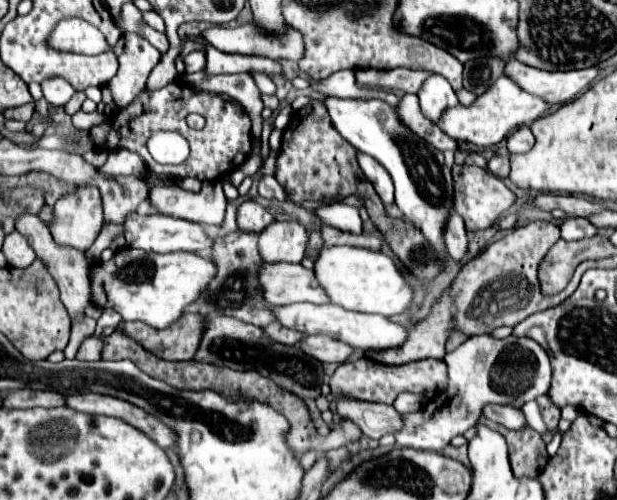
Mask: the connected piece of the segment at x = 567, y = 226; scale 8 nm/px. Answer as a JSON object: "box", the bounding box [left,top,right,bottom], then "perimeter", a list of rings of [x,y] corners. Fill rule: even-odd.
{"box":[561,217,597,241],"perimeter":[[[567,217],[563,223],[561,223],[561,237],[565,241],[575,241],[575,239],[583,239],[583,237],[593,237],[597,235],[597,227],[583,219],[583,217]]]}

